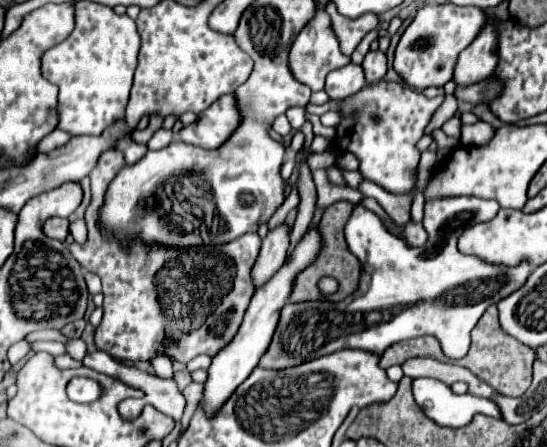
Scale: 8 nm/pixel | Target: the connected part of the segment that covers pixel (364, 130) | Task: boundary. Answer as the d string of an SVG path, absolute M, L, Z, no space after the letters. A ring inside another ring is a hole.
M381 80L377 84L369 84L339 104L341 122L335 126L333 146L359 158L359 172L365 176L365 180L371 180L393 194L405 194L415 184L415 168L419 164L415 144L423 136L429 118L435 114L441 102L443 96L427 98L399 82Z

